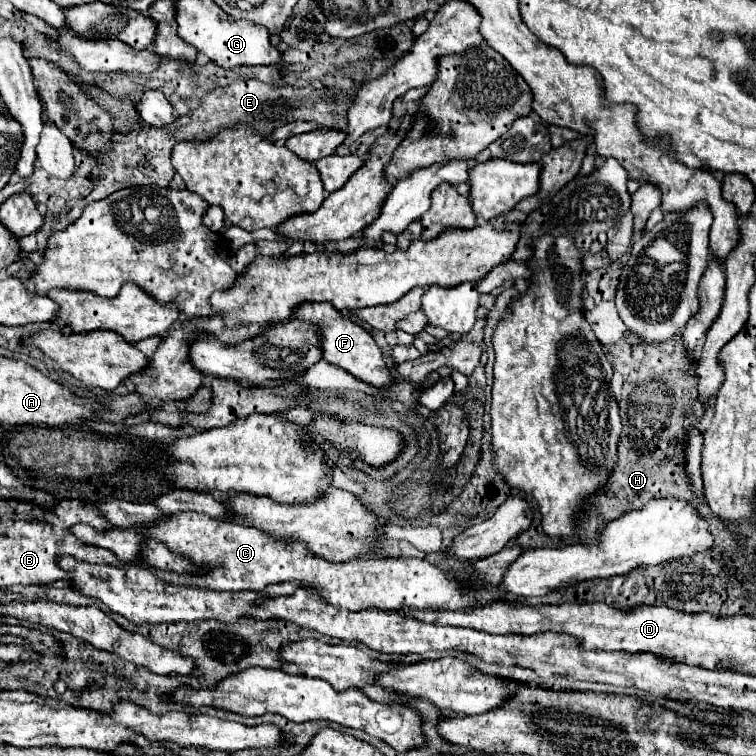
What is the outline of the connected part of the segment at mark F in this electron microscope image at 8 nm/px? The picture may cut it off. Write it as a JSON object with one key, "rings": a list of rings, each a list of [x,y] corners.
{"rings":[[[304,302],[294,308],[292,318],[298,318],[306,324],[312,324],[320,330],[318,338],[322,342],[320,348],[322,348],[322,358],[326,362],[350,372],[352,376],[356,376],[368,384],[374,384],[374,386],[386,386],[388,382],[394,380],[392,372],[384,364],[382,350],[376,346],[372,336],[358,322],[342,318],[342,314],[334,306],[330,306],[328,302]]]}

